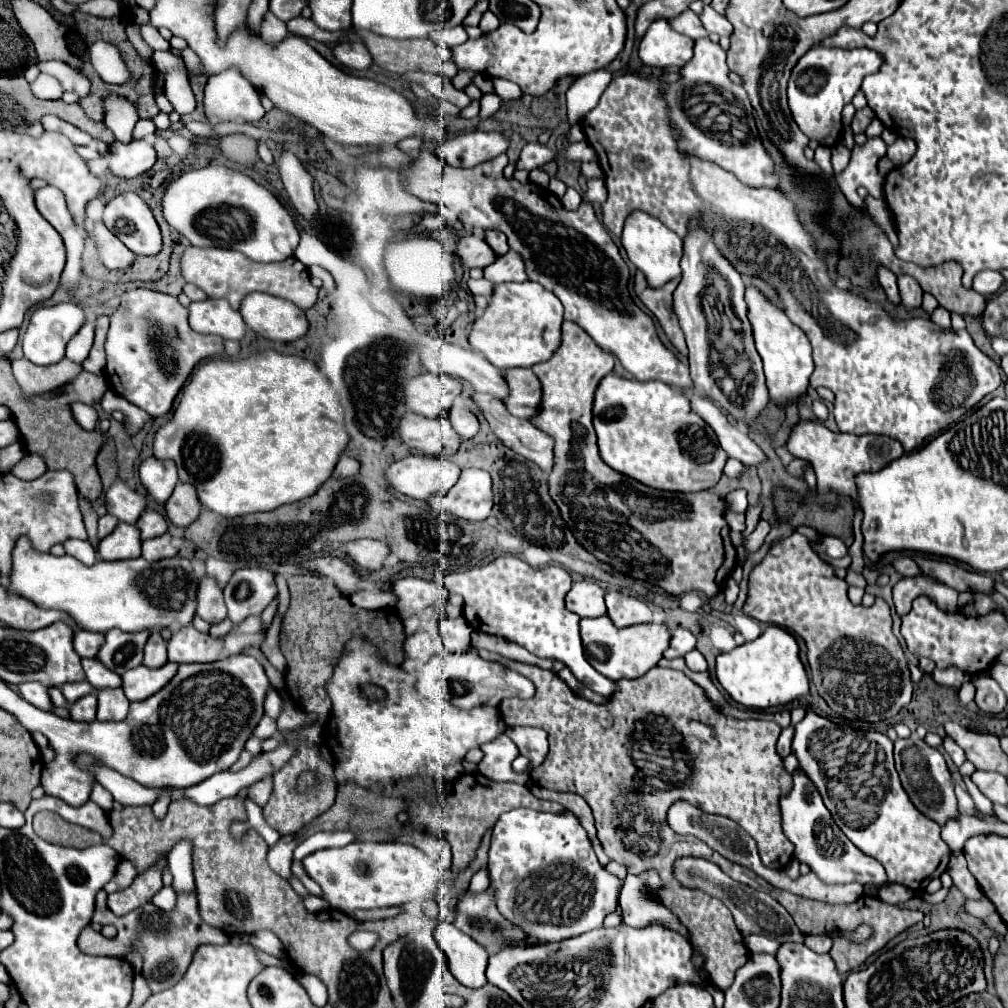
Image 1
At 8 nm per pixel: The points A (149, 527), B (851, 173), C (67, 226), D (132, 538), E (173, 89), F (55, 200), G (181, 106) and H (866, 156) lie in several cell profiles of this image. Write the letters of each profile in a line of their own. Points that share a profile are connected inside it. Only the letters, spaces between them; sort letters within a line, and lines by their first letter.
A
B H
C F
D
E G

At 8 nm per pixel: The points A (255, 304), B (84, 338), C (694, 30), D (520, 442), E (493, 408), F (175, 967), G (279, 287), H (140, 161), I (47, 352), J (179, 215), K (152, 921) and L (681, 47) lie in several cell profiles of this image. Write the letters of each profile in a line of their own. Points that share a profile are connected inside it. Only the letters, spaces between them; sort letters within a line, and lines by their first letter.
A
B
C
D E
F K
G
H
I
J
L

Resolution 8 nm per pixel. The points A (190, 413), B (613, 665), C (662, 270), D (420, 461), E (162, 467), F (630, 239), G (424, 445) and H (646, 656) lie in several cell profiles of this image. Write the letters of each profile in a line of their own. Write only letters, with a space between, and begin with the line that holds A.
A
B H
C F
D
E
G

